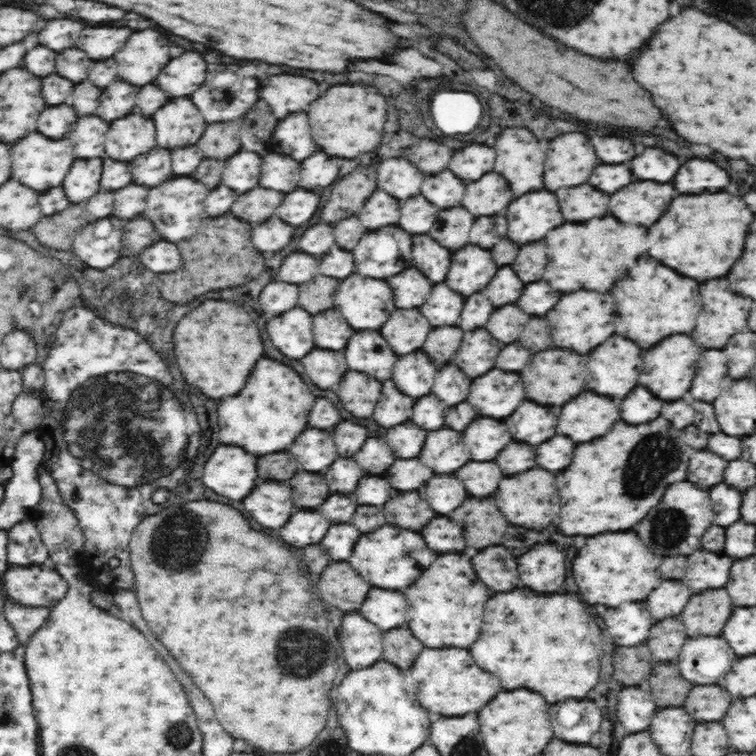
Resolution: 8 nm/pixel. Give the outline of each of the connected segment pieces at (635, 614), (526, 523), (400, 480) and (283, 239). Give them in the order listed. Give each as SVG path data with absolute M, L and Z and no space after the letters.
M624 602L618 608L610 608L604 616L606 630L618 646L638 646L646 640L646 632L656 620L650 618L642 602Z
M528 470L524 474L516 474L512 478L504 478L494 494L496 506L502 514L516 526L524 526L528 530L544 530L550 526L560 512L560 496L556 490L554 474L548 470Z
M410 458L410 460L396 460L388 472L384 474L384 478L396 488L396 490L418 490L420 486L424 486L430 478L432 478L432 470L422 464L418 458Z
M272 216L268 222L252 230L252 242L260 252L278 252L290 244L294 236L294 226Z

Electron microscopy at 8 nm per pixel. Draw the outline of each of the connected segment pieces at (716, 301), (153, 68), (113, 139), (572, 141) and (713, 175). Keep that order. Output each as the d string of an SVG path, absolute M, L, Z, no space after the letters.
M716 278L716 280L702 282L700 292L702 292L702 298L704 298L704 308L698 314L698 326L692 332L692 338L696 340L698 346L720 350L720 348L726 346L730 336L734 336L736 332L746 332L748 330L746 318L752 310L752 300L736 296L732 290L728 290L728 280L726 278Z
M142 30L128 38L114 60L122 80L134 86L144 86L170 62L170 42L156 30Z
M140 114L114 120L106 136L106 152L118 162L130 162L136 154L148 152L156 146L154 122Z
M580 132L562 134L554 138L546 150L544 188L558 190L584 184L598 164L602 162L598 162L588 136Z
M688 160L676 174L674 186L682 194L722 192L730 184L730 176L710 160Z

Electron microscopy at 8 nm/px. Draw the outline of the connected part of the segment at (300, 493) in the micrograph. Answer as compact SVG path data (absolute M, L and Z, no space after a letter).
M298 472L290 480L290 486L292 486L294 504L302 506L302 508L316 508L330 496L326 480L322 474Z

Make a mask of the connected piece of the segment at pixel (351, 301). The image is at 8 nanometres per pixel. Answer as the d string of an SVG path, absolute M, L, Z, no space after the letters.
M348 276L334 294L334 306L358 330L378 330L394 312L392 288L384 280Z

